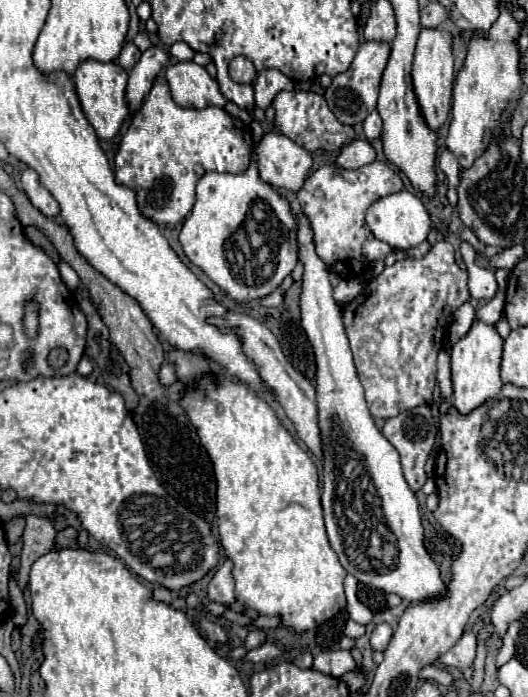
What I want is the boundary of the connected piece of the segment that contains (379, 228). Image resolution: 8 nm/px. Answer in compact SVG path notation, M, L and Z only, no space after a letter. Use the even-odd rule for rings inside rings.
M406 189L376 201L366 213L366 223L376 239L380 239L392 247L398 247L398 249L408 249L408 247L420 245L422 241L426 241L426 237L432 229L432 221L430 221L424 201Z

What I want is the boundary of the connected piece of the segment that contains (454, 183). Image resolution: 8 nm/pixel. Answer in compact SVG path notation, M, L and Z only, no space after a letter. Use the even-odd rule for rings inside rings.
M444 151L444 153L440 155L440 169L442 169L442 171L446 173L446 177L448 177L448 193L446 193L446 197L448 197L450 205L456 209L456 205L458 205L456 187L458 187L458 173L460 173L460 169L458 169L456 157L454 157L450 151Z

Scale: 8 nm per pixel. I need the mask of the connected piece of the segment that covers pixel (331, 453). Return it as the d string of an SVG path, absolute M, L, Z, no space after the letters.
M304 213L296 215L298 223L298 257L304 263L304 277L302 277L302 295L300 295L300 309L302 309L302 327L312 343L314 357L316 357L316 401L318 401L318 425L322 437L322 509L326 531L332 549L338 553L340 563L344 565L348 574L354 575L358 581L366 585L374 585L386 593L396 593L404 601L410 603L424 603L446 593L446 583L440 577L440 569L432 555L424 547L424 527L420 519L418 499L408 487L402 467L400 455L386 441L386 437L378 431L366 401L364 389L358 379L352 351L348 345L348 337L342 325L342 309L336 305L332 297L332 285L328 281L330 271L316 255L314 239L310 221Z

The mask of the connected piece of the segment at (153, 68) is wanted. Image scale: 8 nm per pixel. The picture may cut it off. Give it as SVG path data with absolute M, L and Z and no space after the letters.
M152 45L150 49L146 49L140 57L140 61L134 65L134 69L130 71L130 79L128 79L128 103L132 111L138 111L140 105L144 103L154 77L158 75L158 71L170 61L170 53L158 45Z

